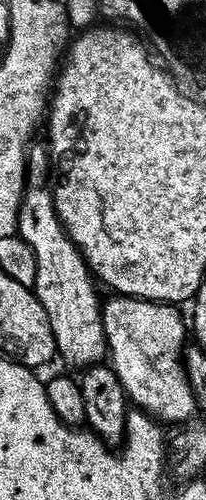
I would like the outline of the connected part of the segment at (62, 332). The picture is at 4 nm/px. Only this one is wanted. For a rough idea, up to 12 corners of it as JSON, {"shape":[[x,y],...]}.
{"shape":[[52,187],[23,191],[17,231],[58,357],[108,357],[101,297],[57,216]]}

